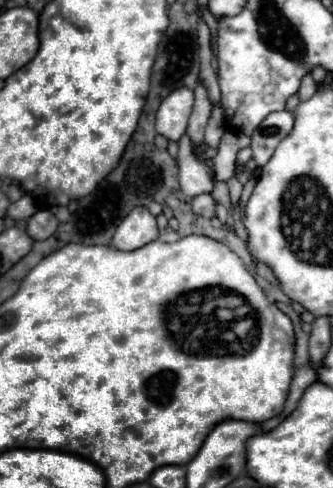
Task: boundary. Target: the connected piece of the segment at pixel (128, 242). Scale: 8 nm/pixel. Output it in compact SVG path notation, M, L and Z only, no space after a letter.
M135 206L125 220L117 226L117 232L111 240L111 246L117 250L137 250L153 240L157 240L157 222L155 216L145 206Z

